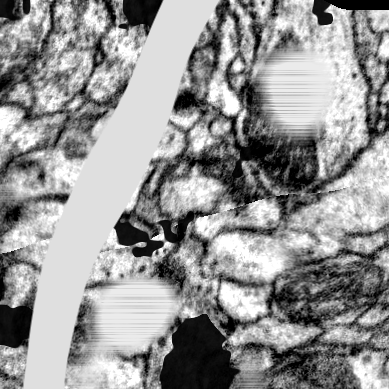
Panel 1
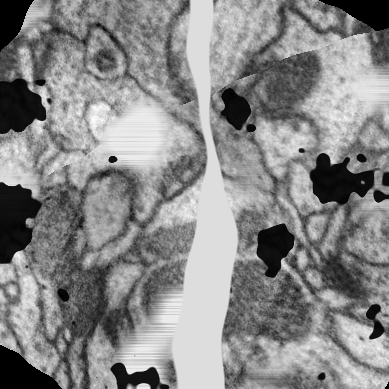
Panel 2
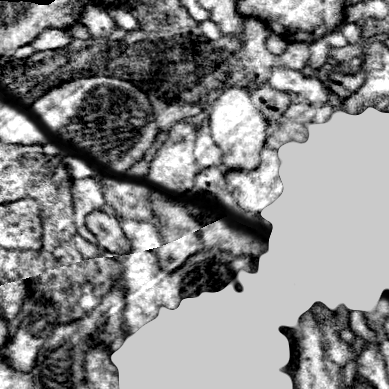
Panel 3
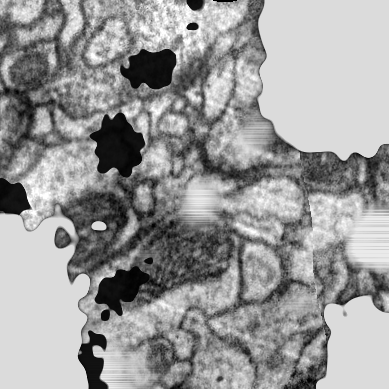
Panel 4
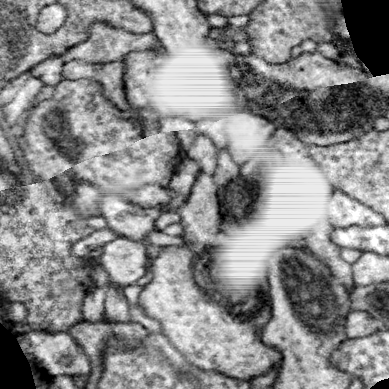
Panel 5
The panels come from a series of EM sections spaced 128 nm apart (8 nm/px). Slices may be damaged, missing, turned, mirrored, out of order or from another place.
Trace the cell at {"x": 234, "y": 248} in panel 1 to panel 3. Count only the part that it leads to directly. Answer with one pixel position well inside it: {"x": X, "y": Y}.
{"x": 241, "y": 130}

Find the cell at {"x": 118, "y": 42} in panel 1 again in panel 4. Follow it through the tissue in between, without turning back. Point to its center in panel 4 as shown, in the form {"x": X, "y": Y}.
{"x": 113, "y": 40}

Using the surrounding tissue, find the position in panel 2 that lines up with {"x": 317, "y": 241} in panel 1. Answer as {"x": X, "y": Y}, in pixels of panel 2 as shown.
{"x": 110, "y": 238}

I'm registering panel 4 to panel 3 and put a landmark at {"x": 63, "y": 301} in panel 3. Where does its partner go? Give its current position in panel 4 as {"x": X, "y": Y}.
{"x": 43, "y": 88}

